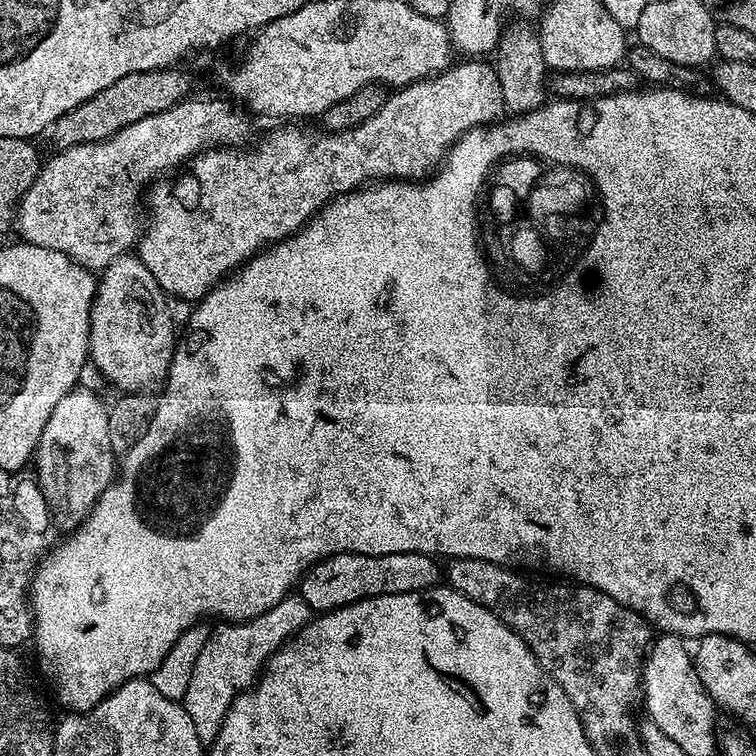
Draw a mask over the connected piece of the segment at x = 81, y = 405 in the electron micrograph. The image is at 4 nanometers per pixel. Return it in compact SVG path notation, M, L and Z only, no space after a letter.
M77 386L54 406L46 430L36 447L34 479L40 485L55 523L68 530L80 527L92 507L118 475L118 455L114 447L114 427L107 420L108 409L91 388Z

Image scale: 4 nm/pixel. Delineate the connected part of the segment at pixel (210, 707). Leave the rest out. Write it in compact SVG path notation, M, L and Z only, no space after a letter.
M289 594L284 597L282 602L278 602L278 606L270 606L270 610L266 610L262 614L249 620L220 626L224 628L215 629L211 633L198 656L193 673L190 674L190 682L182 699L184 709L190 714L190 722L194 722L194 730L198 730L201 744L210 746L216 741L216 736L220 733L220 725L223 724L224 716L228 713L228 708L234 702L234 698L255 685L264 665L268 662L268 657L278 651L285 640L295 636L300 629L308 625L313 616L314 613L305 600L300 599L299 595Z

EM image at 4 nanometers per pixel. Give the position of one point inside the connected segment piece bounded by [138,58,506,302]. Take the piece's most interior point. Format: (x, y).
(254, 197)

